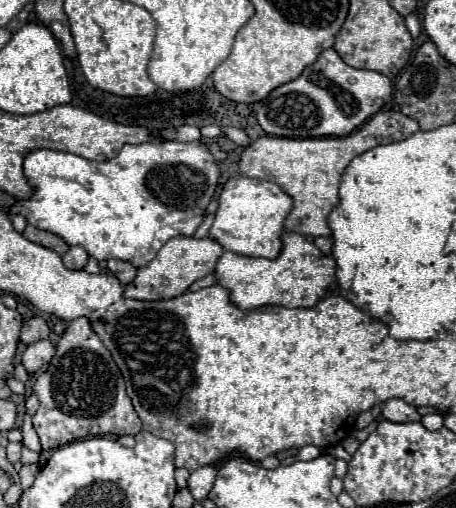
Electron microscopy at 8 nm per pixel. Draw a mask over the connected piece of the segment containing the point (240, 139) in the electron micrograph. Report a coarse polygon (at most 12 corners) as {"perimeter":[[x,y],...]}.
{"perimeter":[[224,127],[224,135],[240,147],[250,145],[244,129]]}

